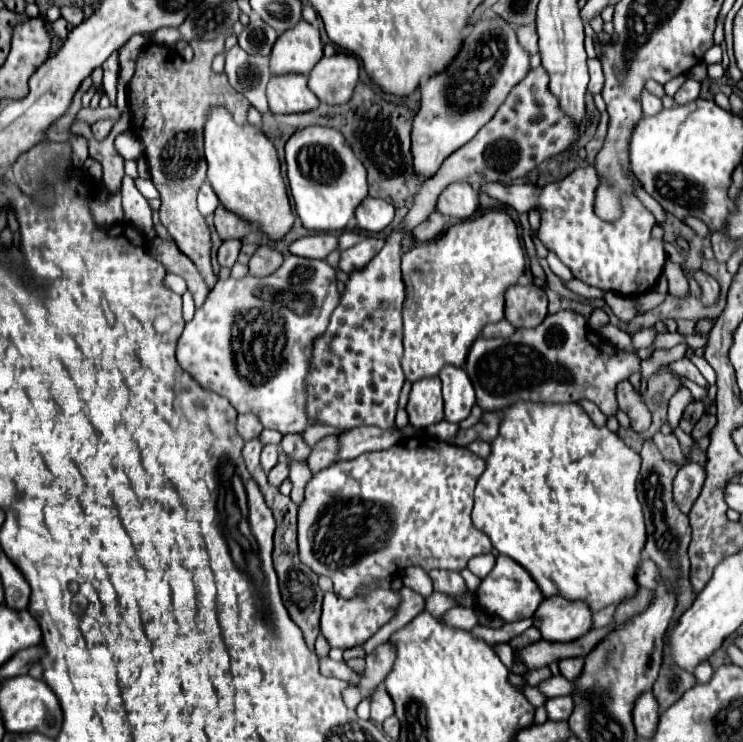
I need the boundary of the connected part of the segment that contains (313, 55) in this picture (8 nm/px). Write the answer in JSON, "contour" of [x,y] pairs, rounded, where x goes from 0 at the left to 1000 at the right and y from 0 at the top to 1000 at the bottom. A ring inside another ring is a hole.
{"contour":[[[404,27],[396,38],[390,38],[390,43],[374,49],[363,73],[363,94],[369,100],[415,100],[435,77],[435,67],[428,38]]]}

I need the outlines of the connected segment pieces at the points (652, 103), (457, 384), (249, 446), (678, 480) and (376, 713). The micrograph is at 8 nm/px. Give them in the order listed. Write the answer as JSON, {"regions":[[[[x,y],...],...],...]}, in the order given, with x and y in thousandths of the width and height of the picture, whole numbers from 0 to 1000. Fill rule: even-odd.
{"regions":[[[[869,121],[864,127],[864,135],[861,137],[864,137],[864,148],[867,148],[869,156],[880,156],[880,154],[886,154],[891,148],[891,135],[883,132],[880,127],[869,124]]],[[[595,496],[598,558],[603,569],[622,569],[638,547],[638,523],[624,496]]],[[[342,590],[342,593],[336,593],[336,596],[328,598],[326,615],[328,615],[334,636],[339,639],[339,644],[345,647],[345,652],[350,652],[350,658],[358,658],[361,647],[358,647],[358,636],[350,628],[350,609],[353,609],[353,598],[350,598],[347,590]]],[[[923,623],[907,644],[907,674],[921,693],[929,690],[934,674],[939,671],[950,636],[937,623]]],[[[511,922],[509,933],[501,938],[501,962],[498,962],[498,970],[506,978],[511,978],[528,962],[530,962],[530,946],[525,943],[525,935],[520,933],[517,922]]]]}

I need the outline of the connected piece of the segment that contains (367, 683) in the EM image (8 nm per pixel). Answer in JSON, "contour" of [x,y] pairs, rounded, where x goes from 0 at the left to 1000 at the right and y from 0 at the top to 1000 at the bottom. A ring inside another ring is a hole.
{"contour":[[[522,863],[493,884],[493,903],[487,908],[487,919],[482,922],[487,935],[509,925],[528,903],[528,895],[530,895],[530,873],[525,873],[525,863]]]}

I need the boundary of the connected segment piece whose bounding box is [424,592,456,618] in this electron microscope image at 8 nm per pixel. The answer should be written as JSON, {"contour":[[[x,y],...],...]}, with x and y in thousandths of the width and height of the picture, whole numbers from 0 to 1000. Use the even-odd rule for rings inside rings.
{"contour":[[[584,798],[581,803],[576,803],[573,806],[573,814],[571,814],[571,825],[576,825],[576,827],[581,827],[584,833],[590,833],[590,830],[595,830],[603,819],[608,819],[608,817],[614,817],[614,811],[608,811],[606,806],[600,806],[598,801],[592,803],[590,798]]]}

